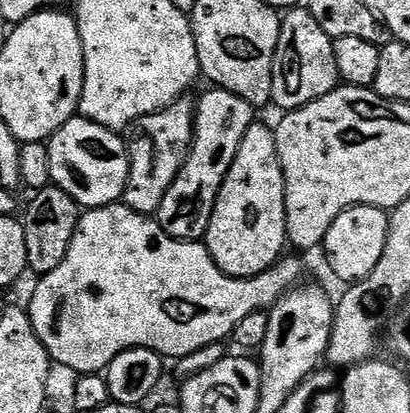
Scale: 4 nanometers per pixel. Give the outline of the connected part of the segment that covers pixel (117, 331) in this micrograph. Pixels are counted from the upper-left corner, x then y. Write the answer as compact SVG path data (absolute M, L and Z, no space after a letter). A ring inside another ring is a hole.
M124 203L105 205L99 209L86 209L78 218L78 226L72 235L68 255L64 255L64 263L60 263L60 267L56 267L56 271L43 273L37 278L38 286L35 287L34 294L30 297L30 305L28 304L30 322L40 343L44 343L51 362L55 366L63 365L64 368L71 369L74 375L101 374L110 368L112 359L116 359L116 355L129 349L151 349L159 353L163 359L187 357L192 351L200 351L209 345L225 342L233 334L236 326L248 315L259 311L269 311L274 308L274 304L281 297L287 296L297 286L294 284L302 277L301 263L294 257L288 257L279 260L278 264L272 266L267 273L261 273L255 277L230 277L224 271L220 271L220 267L216 267L212 255L207 251L202 241L177 241L175 237L170 237L159 227L153 216L132 211Z

